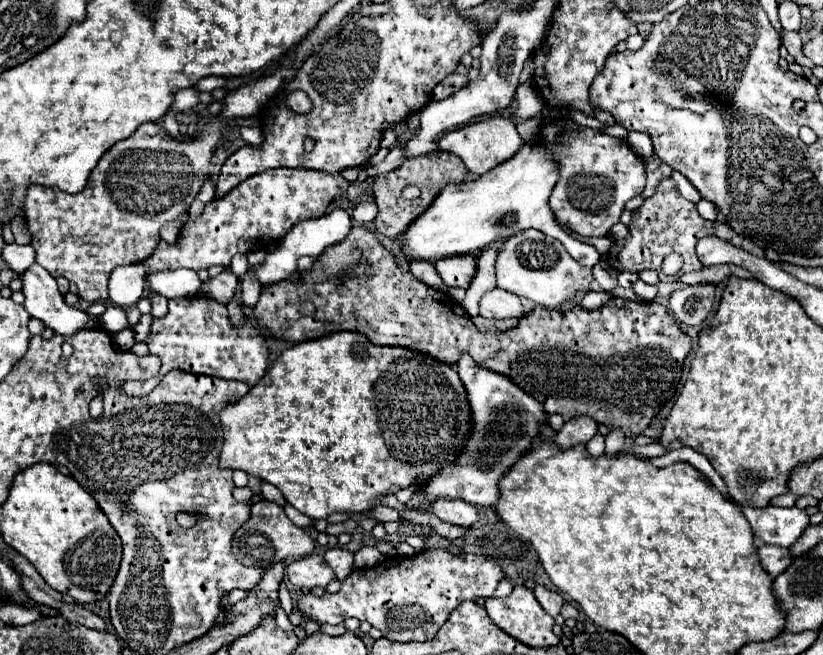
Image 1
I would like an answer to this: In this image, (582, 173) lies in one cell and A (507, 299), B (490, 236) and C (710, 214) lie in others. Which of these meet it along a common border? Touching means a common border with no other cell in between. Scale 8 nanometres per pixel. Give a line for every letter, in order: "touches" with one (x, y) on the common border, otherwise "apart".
A: apart
B: touches (555, 185)
C: apart

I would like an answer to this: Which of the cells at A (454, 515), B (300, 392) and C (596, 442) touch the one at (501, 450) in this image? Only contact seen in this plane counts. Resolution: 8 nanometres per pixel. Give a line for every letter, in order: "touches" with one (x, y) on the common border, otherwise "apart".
A: touches (456, 498)
B: touches (470, 424)
C: apart

